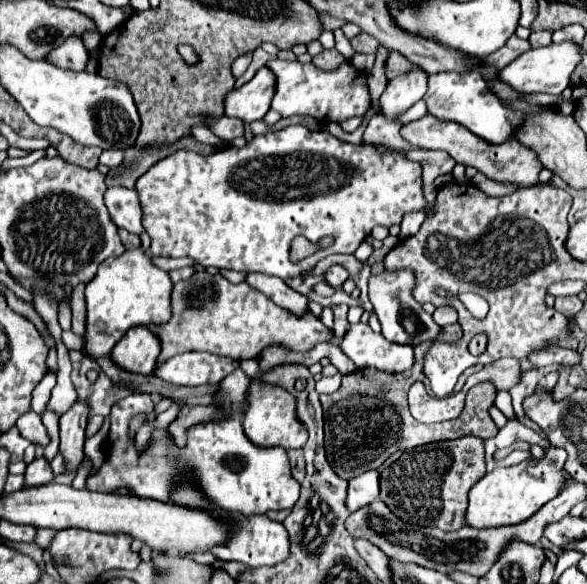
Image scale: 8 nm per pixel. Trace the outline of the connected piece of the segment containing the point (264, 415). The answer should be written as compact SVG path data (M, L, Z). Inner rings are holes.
M254 378L248 386L248 410L244 414L244 432L256 446L282 446L282 448L302 448L308 440L306 426L298 420L294 396L276 384L266 384Z

